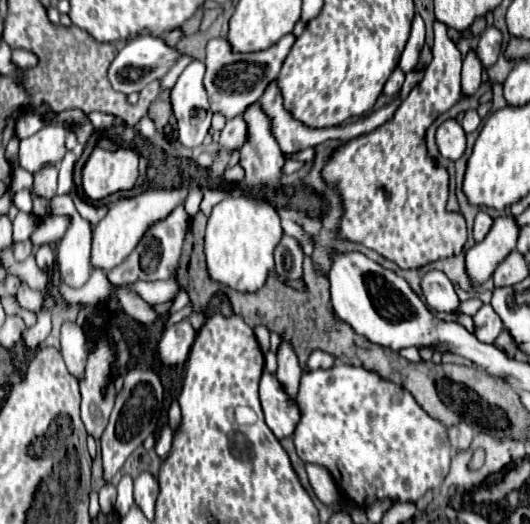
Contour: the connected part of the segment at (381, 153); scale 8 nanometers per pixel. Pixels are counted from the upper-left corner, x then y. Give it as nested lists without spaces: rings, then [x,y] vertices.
[[[435,20],[434,28],[434,57],[428,65],[428,71],[424,75],[424,81],[418,85],[418,91],[422,93],[410,93],[408,99],[402,101],[394,117],[378,127],[376,131],[356,137],[348,141],[344,147],[340,147],[330,163],[324,167],[322,175],[328,183],[338,185],[338,191],[344,199],[344,219],[342,219],[342,231],[340,237],[350,239],[354,243],[362,243],[382,257],[394,261],[402,269],[410,267],[422,267],[438,259],[446,259],[452,255],[460,255],[466,247],[468,229],[466,221],[460,213],[448,213],[446,201],[448,201],[448,183],[450,175],[444,167],[436,165],[434,157],[428,155],[424,133],[434,123],[434,119],[442,113],[440,109],[448,111],[462,99],[462,87],[460,87],[460,71],[462,71],[462,55],[456,43],[447,35],[445,24]]]

